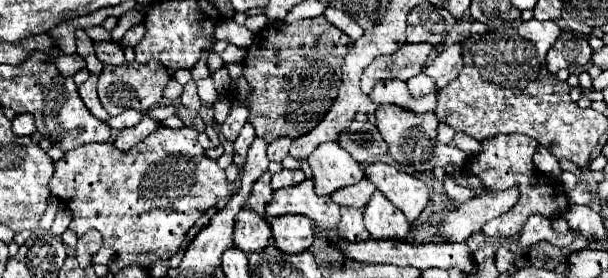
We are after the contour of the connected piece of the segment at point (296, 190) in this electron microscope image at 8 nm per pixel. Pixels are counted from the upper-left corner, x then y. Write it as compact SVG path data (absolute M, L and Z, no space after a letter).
M313 180L299 182L273 192L273 200L265 206L267 216L283 214L303 214L317 222L321 230L333 228L339 222L339 206L329 196L319 196L313 190Z

